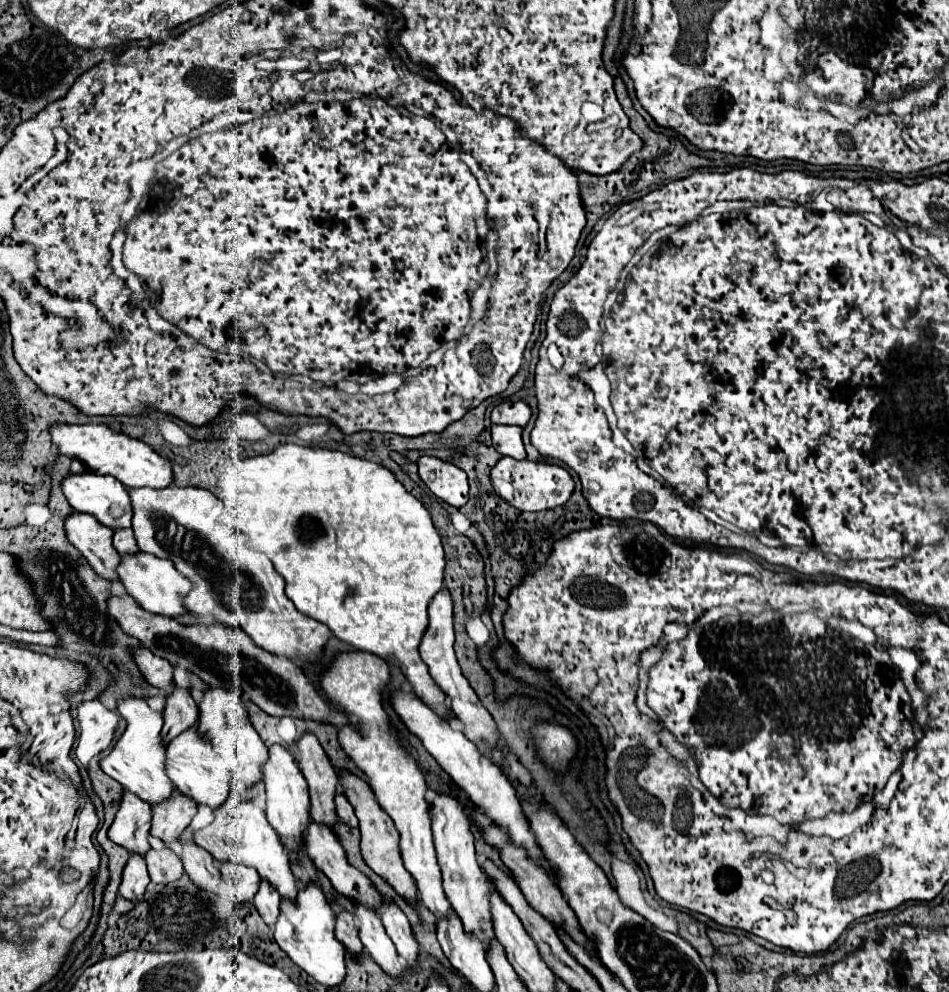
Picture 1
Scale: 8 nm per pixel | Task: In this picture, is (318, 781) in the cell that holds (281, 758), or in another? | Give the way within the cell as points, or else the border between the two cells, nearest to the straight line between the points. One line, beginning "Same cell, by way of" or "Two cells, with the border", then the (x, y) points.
Two cells, with the border (299, 765), (300, 769), (303, 771), (303, 776), (305, 776), (305, 780), (308, 784), (308, 791), (310, 794), (310, 819)

